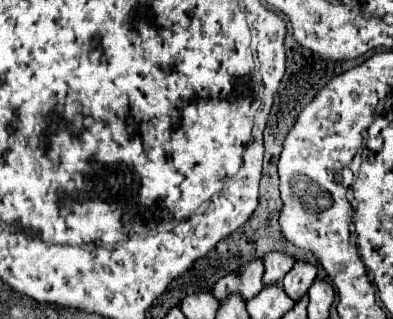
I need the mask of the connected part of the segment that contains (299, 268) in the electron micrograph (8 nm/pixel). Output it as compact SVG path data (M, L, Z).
M295 261L293 269L283 279L283 289L291 299L301 299L317 277L317 267L309 261Z

